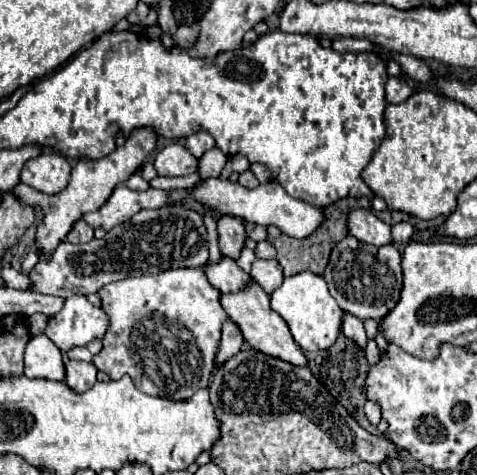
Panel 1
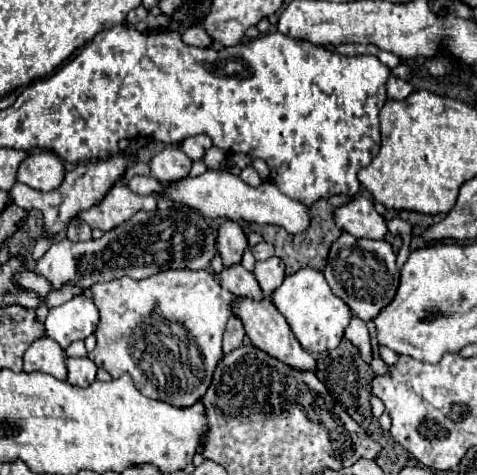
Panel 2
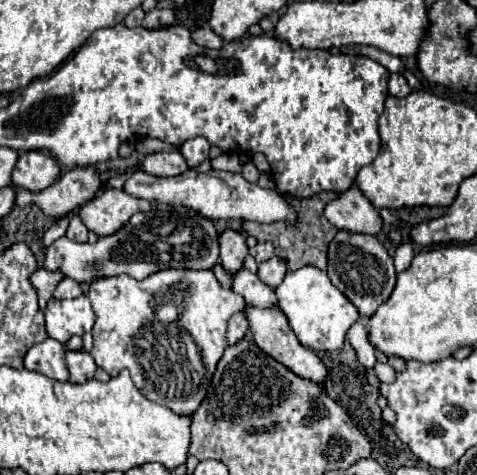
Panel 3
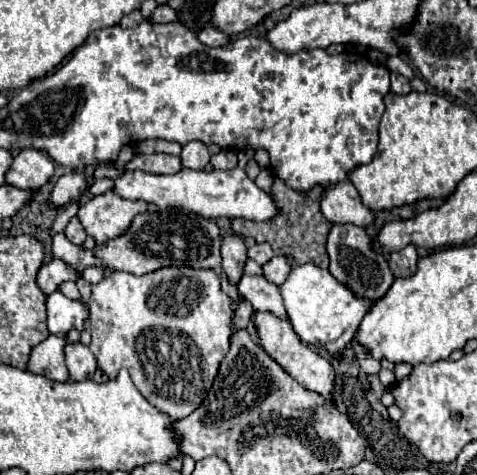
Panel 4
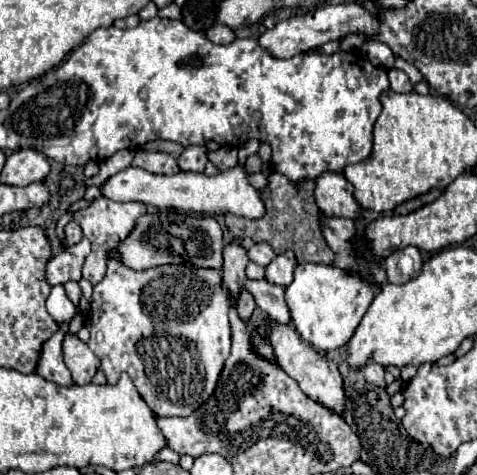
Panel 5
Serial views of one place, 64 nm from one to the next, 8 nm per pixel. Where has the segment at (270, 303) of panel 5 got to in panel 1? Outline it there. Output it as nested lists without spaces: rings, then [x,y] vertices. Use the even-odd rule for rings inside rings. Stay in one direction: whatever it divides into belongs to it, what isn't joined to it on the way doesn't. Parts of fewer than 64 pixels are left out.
[[[222,258],[218,264],[208,262],[202,268],[210,280],[210,284],[214,288],[218,288],[220,292],[238,292],[242,288],[246,288],[250,284],[250,274],[246,274],[244,270],[238,268],[238,264],[230,258]]]

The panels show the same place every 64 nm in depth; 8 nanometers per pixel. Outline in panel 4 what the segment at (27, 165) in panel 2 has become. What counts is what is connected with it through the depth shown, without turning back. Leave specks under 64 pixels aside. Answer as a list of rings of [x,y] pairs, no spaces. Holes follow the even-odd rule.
[[[20,150],[6,172],[6,184],[22,190],[40,190],[54,174],[52,160],[40,150]]]

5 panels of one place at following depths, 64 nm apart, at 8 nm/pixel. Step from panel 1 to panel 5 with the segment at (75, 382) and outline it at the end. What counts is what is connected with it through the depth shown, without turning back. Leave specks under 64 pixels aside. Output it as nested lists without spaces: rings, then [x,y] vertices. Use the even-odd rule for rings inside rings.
[[[70,332],[62,340],[62,352],[64,352],[64,362],[72,372],[72,380],[78,386],[88,384],[100,366],[98,356],[88,348],[86,342],[82,342],[76,334]]]

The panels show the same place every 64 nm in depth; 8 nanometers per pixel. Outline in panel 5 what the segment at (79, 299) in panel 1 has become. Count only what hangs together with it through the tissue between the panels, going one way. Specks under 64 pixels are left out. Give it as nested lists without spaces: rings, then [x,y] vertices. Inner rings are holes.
[[[62,284],[52,286],[52,292],[50,292],[48,300],[46,300],[46,308],[48,308],[48,312],[52,314],[52,318],[54,318],[58,324],[70,322],[72,316],[78,314],[78,308],[70,302],[70,298],[66,296]]]

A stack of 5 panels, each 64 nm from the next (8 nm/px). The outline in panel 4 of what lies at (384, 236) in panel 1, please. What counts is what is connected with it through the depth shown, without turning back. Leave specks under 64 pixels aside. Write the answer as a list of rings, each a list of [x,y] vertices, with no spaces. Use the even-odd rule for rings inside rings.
[[[342,180],[340,184],[324,186],[320,200],[322,214],[334,224],[356,224],[360,228],[374,222],[370,208],[366,208],[358,196],[358,190],[350,180]]]

